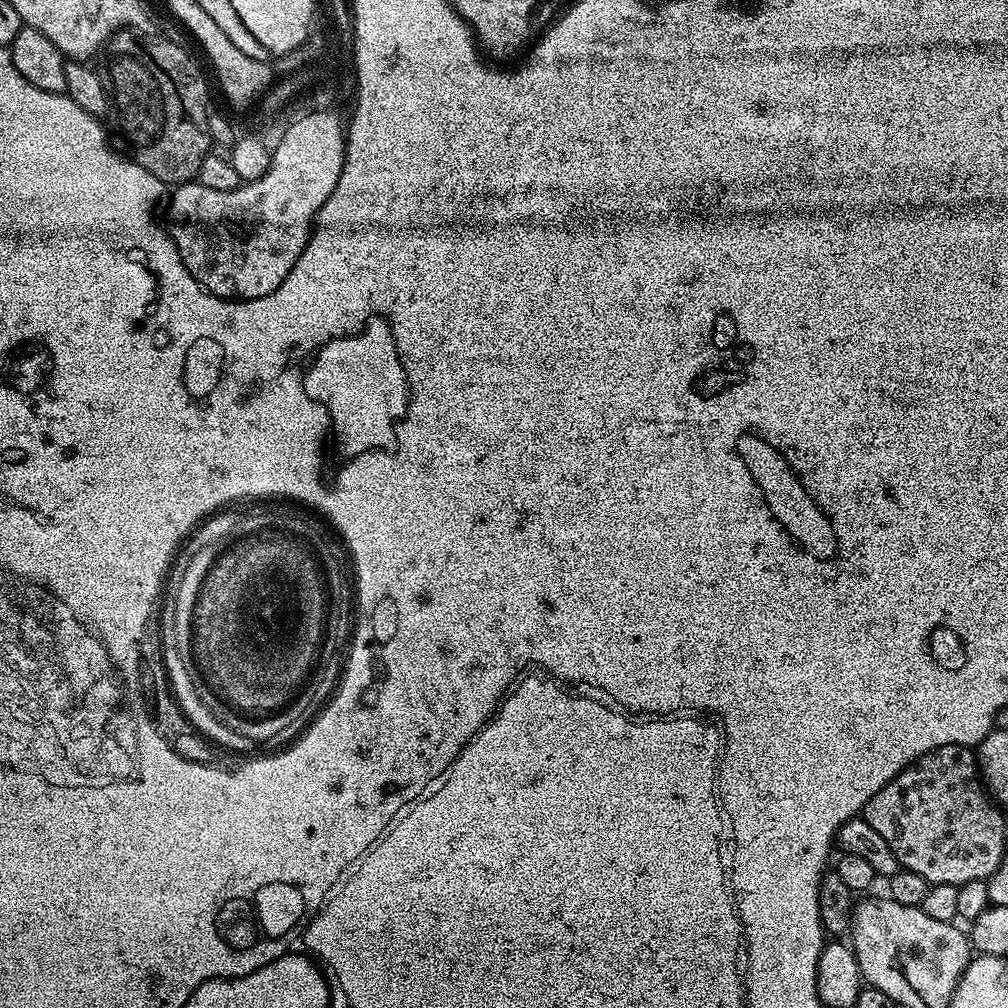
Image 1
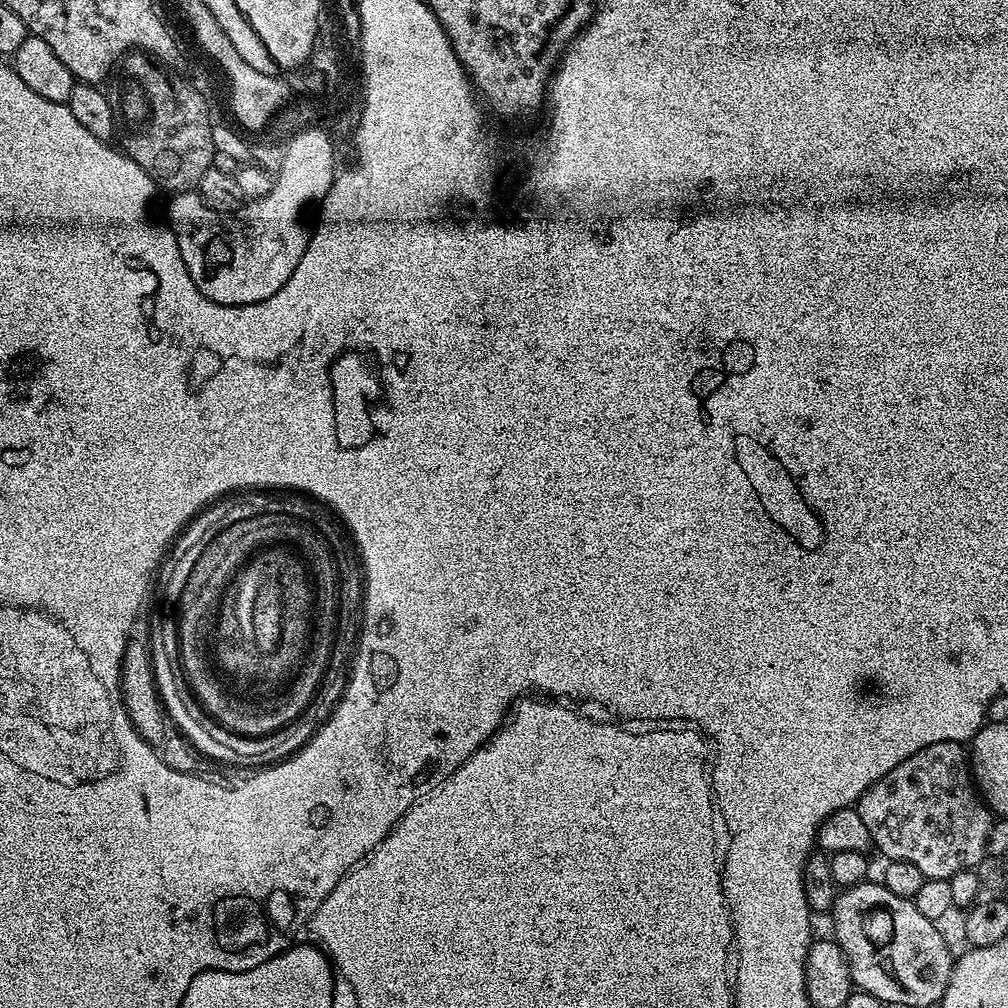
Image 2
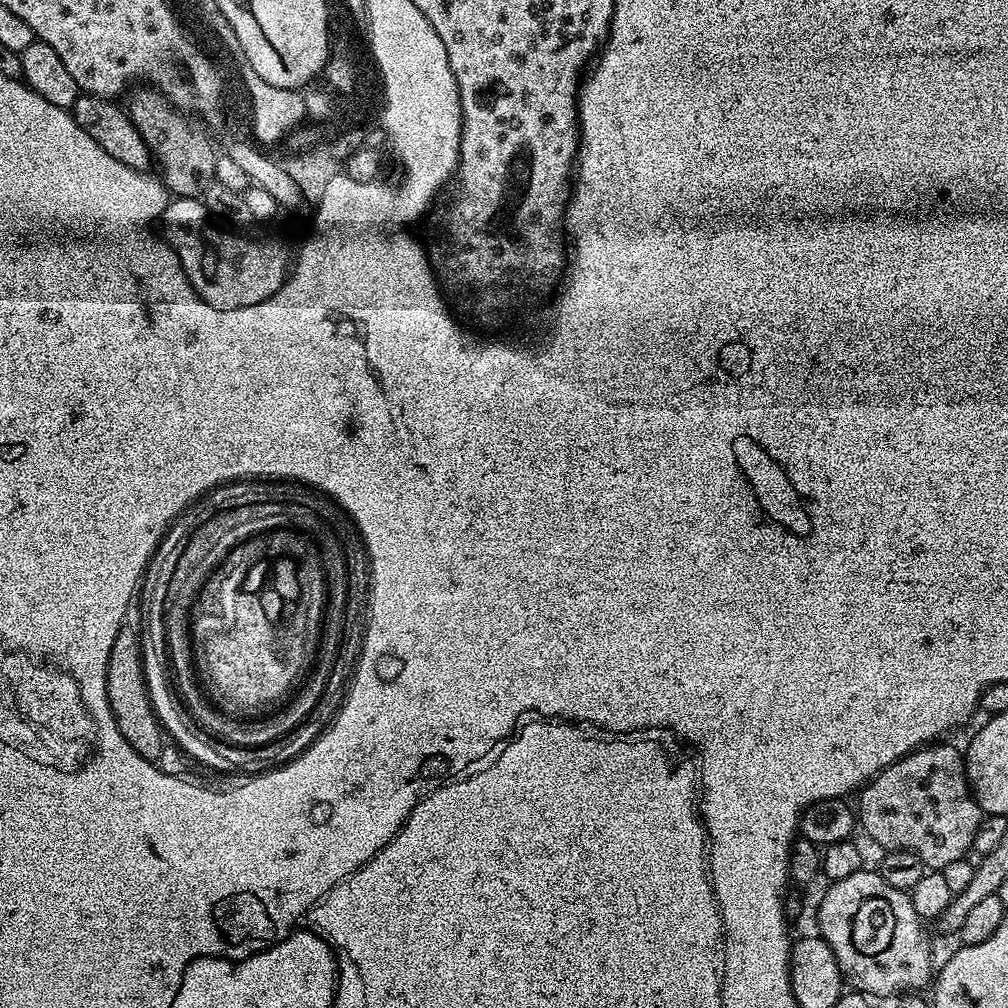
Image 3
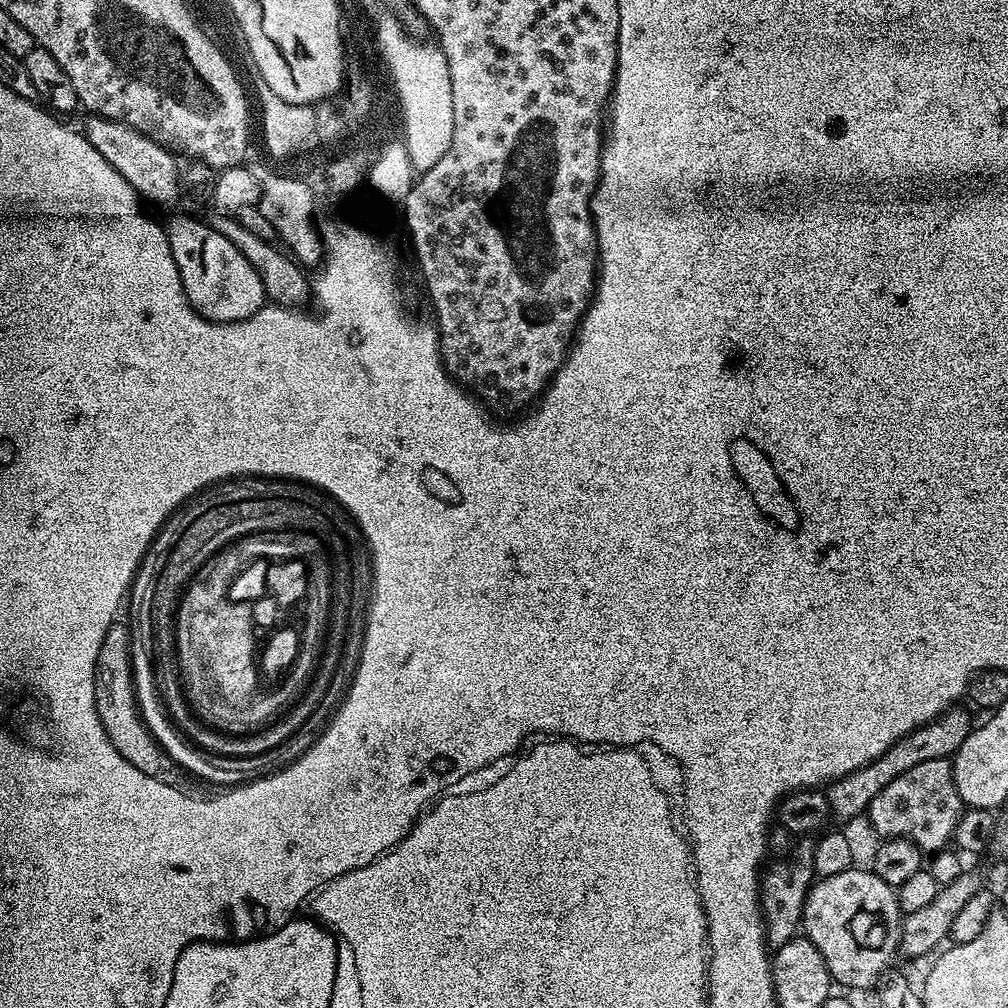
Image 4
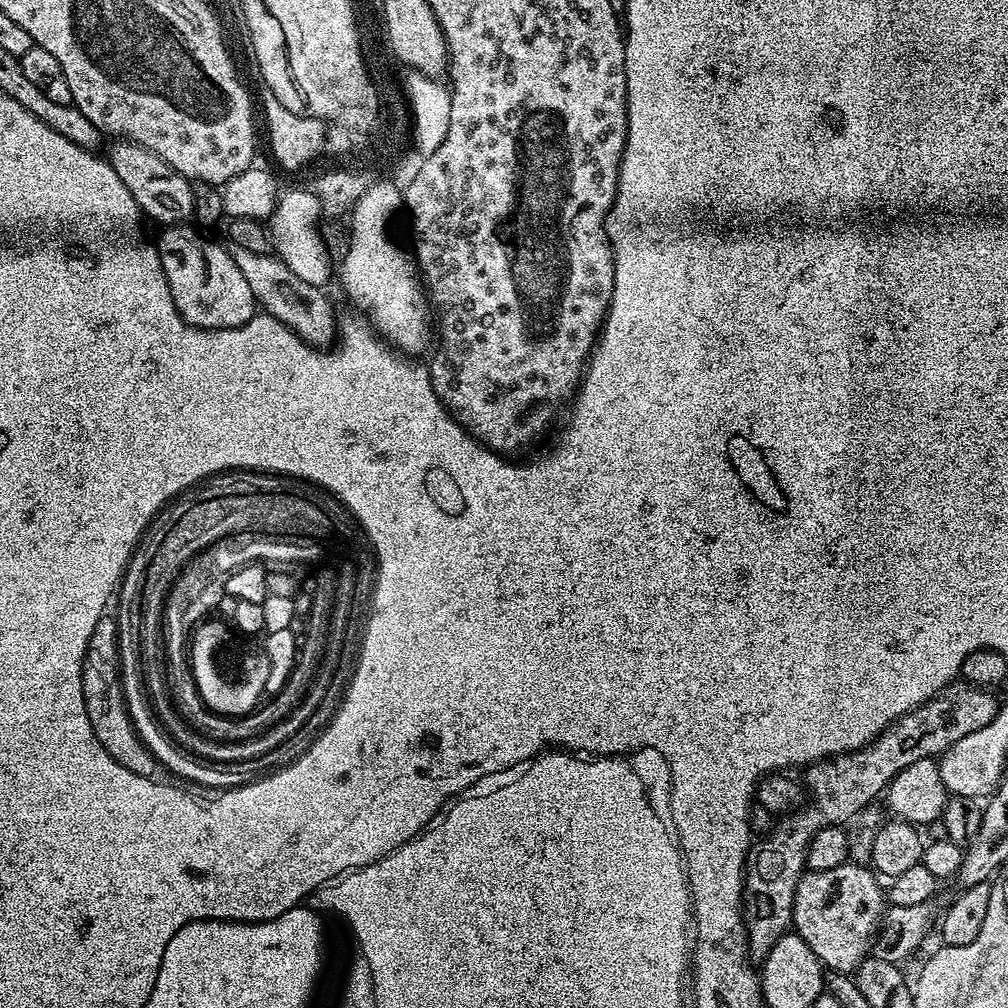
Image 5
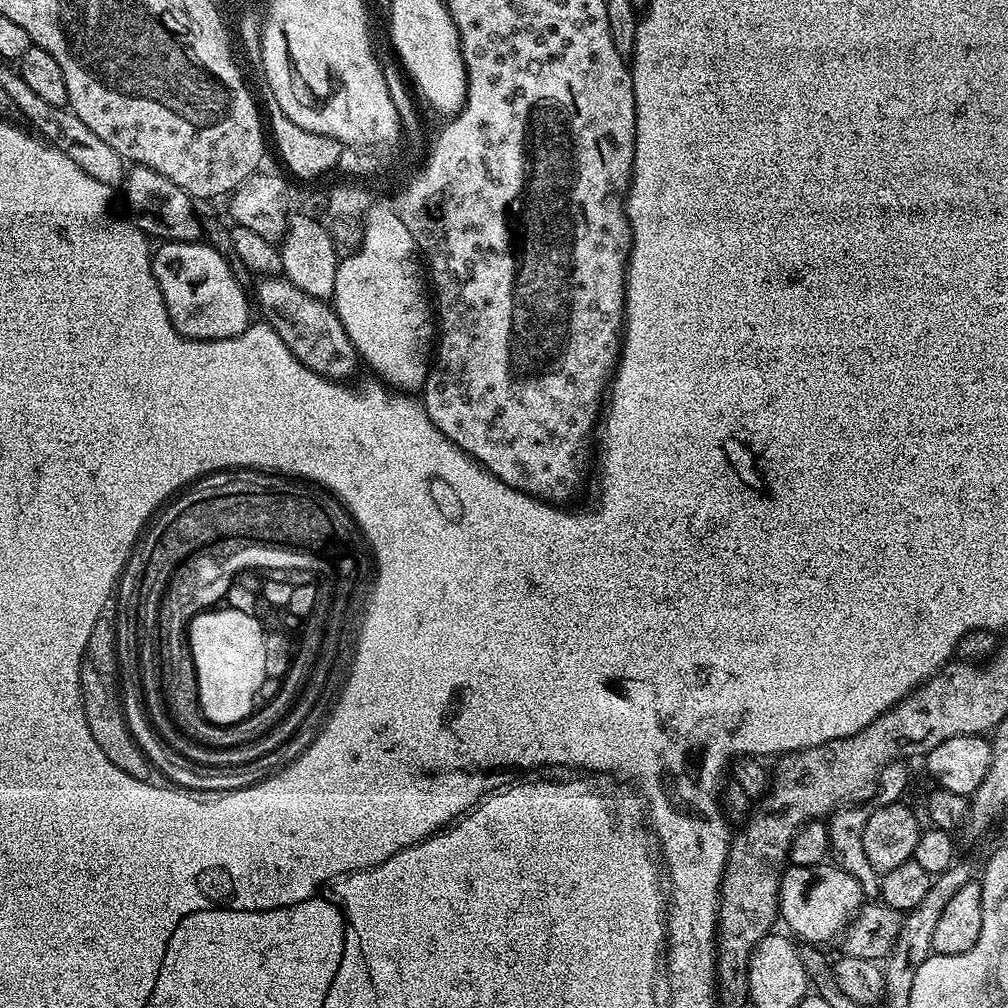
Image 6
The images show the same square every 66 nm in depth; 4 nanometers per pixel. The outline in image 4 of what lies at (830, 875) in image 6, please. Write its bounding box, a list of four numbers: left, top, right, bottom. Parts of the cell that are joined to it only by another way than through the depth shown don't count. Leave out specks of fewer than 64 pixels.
[802,866,902,988]

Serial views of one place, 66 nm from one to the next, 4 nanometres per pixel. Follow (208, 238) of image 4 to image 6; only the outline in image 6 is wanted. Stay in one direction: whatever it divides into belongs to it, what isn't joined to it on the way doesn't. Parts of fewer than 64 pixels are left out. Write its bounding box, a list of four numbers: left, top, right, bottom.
[152,240,248,340]

